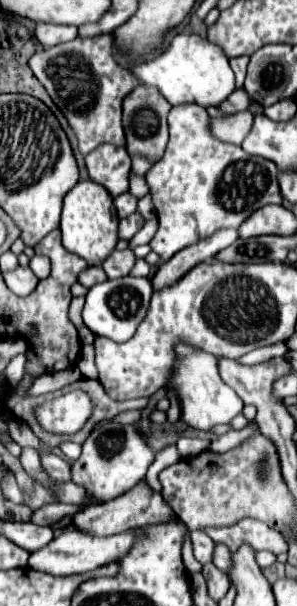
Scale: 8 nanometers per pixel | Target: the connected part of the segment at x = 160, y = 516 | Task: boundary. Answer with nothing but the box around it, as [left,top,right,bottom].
[74,479,174,535]

